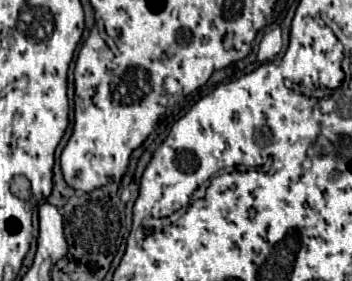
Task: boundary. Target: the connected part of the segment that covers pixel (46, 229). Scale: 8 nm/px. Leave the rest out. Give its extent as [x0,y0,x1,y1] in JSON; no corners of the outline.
[34,204,68,260]

